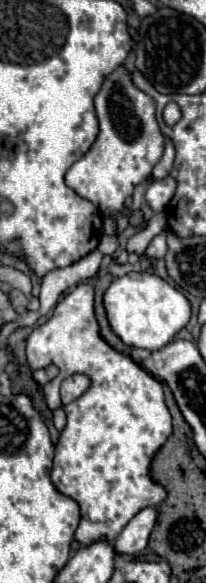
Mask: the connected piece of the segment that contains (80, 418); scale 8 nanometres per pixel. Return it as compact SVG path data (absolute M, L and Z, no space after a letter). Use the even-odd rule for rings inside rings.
M80 283L70 293L66 293L58 305L54 307L48 321L36 327L26 341L26 357L32 369L46 367L54 363L60 373L54 381L44 385L44 397L50 409L62 407L66 413L66 427L60 433L60 439L54 447L54 465L52 465L52 483L54 487L72 497L80 505L80 525L74 531L74 539L82 545L92 545L102 537L112 543L120 531L128 525L128 521L146 507L158 507L166 499L166 491L162 485L154 483L150 477L150 463L154 453L168 441L172 435L172 417L164 403L162 383L156 381L148 371L144 371L138 363L134 363L128 355L112 349L102 337L98 329L98 321L94 315L94 287L90 283ZM74 373L82 373L90 379L90 387L76 401L62 405L60 401L60 383Z

